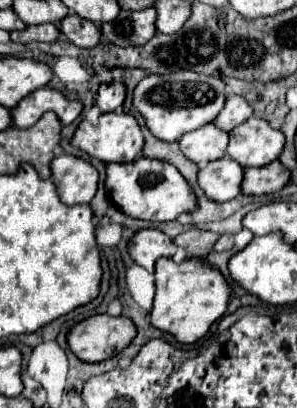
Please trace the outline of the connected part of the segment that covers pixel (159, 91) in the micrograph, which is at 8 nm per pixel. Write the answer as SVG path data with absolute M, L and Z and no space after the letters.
M197 72L177 74L151 74L139 82L133 94L135 108L145 116L149 130L163 142L175 142L183 134L201 128L217 118L227 100L225 82L219 76L205 76Z

